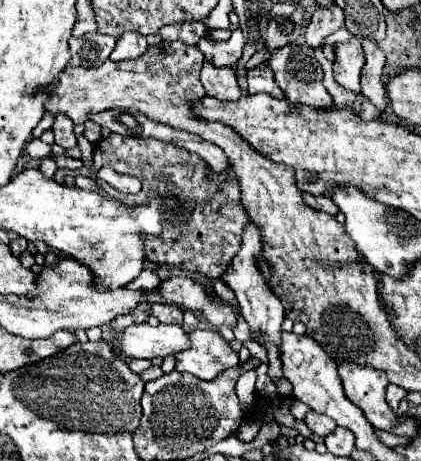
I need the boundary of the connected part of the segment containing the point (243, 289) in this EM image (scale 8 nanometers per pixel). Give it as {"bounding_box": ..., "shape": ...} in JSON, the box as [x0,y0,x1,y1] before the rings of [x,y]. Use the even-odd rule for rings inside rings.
{"bounding_box":[223,221,285,381],"shape":[[[253,221],[245,223],[245,231],[241,235],[241,247],[237,251],[237,255],[231,259],[227,271],[223,273],[223,283],[229,285],[235,291],[235,297],[239,301],[241,313],[249,325],[251,331],[257,331],[263,335],[265,343],[267,343],[267,353],[269,353],[269,377],[275,381],[279,377],[283,377],[281,373],[281,361],[279,361],[279,341],[281,341],[281,323],[285,319],[283,313],[283,303],[279,297],[273,295],[273,291],[269,289],[267,281],[261,277],[261,267],[257,263],[257,259],[263,255],[263,239],[261,239],[261,231],[257,231],[257,227],[253,227]]]}

